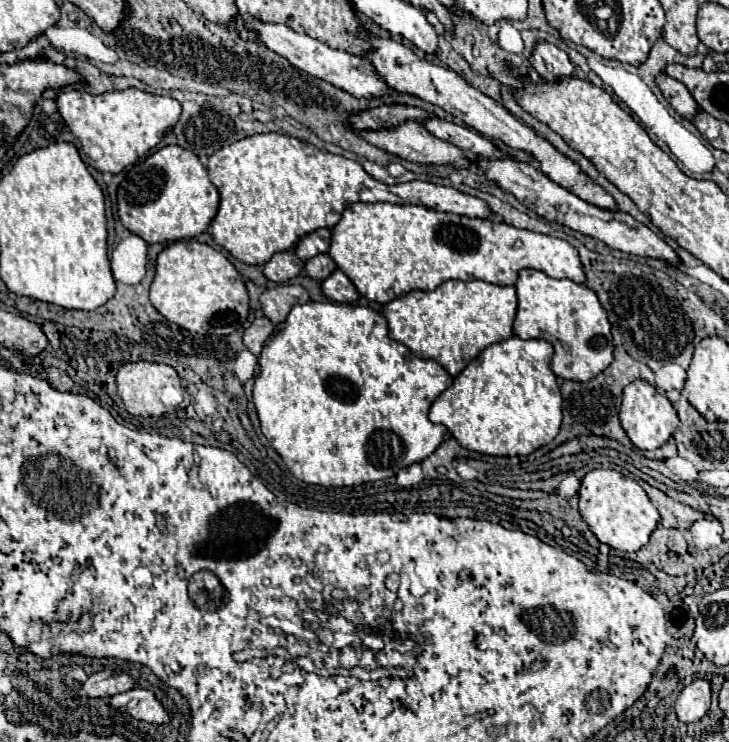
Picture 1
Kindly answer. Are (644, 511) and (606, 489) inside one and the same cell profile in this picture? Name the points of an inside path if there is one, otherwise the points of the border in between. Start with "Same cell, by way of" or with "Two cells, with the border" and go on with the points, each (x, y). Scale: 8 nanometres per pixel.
Same cell, by way of (646, 508), (638, 507)

